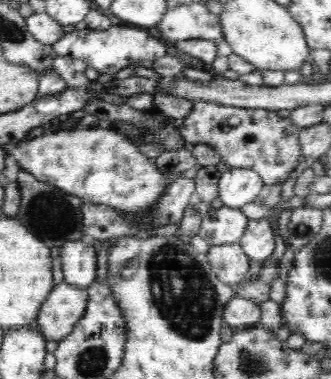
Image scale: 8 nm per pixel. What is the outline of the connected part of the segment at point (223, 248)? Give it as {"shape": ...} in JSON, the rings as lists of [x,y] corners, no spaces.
{"shape":[[[239,243],[212,245],[206,255],[212,270],[224,284],[235,287],[249,273],[250,258]]]}

